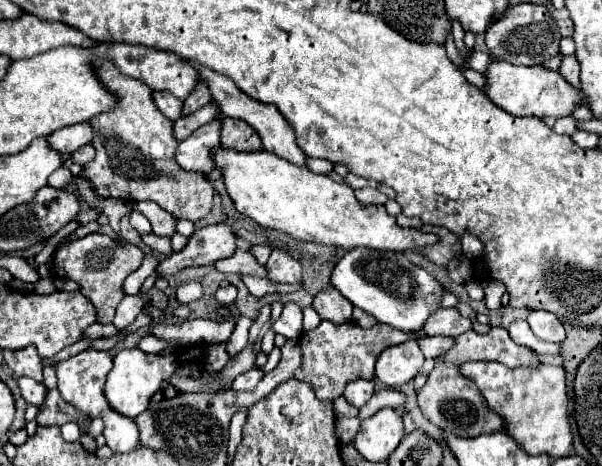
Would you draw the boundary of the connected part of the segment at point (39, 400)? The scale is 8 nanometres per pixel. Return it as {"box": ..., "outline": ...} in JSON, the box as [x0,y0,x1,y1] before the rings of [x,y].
{"box":[19,378,49,406],"outline":[[[19,378],[19,388],[21,388],[23,398],[35,406],[41,406],[47,398],[47,392],[49,392],[43,382],[37,382],[31,378]]]}

